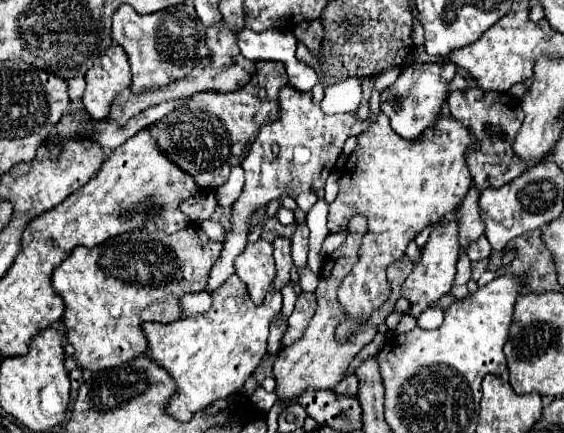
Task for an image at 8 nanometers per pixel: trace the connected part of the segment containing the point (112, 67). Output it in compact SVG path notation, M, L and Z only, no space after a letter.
M112 44L86 72L86 90L82 104L94 120L102 120L106 118L114 96L128 86L130 64L126 60L126 52L118 44Z

